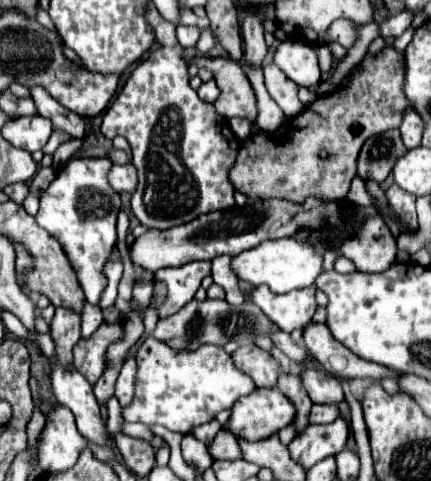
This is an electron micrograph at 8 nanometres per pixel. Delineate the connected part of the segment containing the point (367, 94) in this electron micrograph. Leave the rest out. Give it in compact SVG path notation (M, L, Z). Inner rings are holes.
M385 48L377 56L367 54L361 62L361 70L355 74L349 88L337 88L329 96L317 98L313 104L305 108L305 112L293 120L287 120L287 124L295 126L281 126L275 132L257 132L249 136L239 150L237 162L229 172L229 180L233 182L235 190L249 196L249 198L283 198L295 204L303 204L309 196L321 196L321 200L345 200L349 192L349 184L355 176L357 168L357 156L363 146L363 142L369 136L381 134L391 128L401 126L401 112L405 108L413 108L409 104L409 98L403 92L405 86L405 56L399 54L395 48ZM327 150L331 152L331 160L321 160L319 152Z

